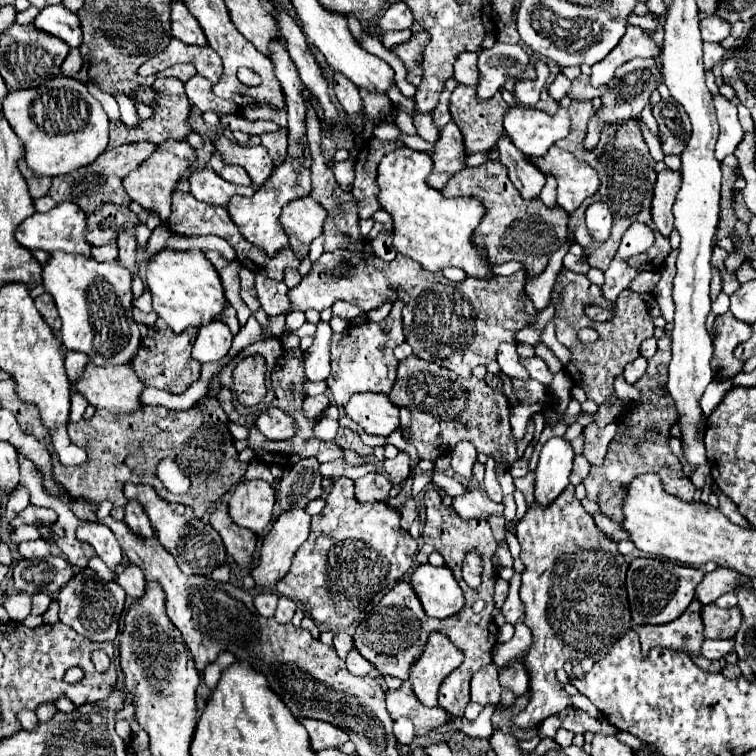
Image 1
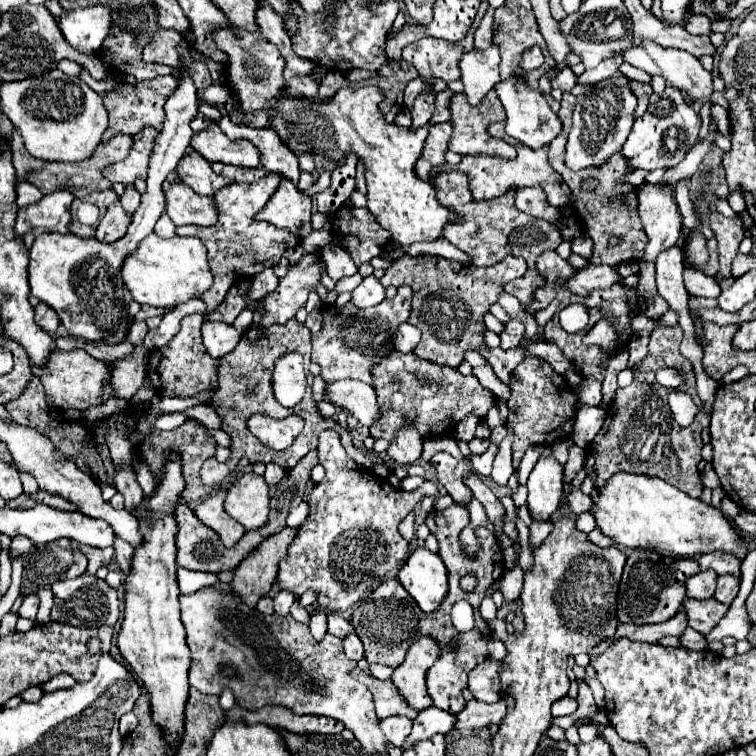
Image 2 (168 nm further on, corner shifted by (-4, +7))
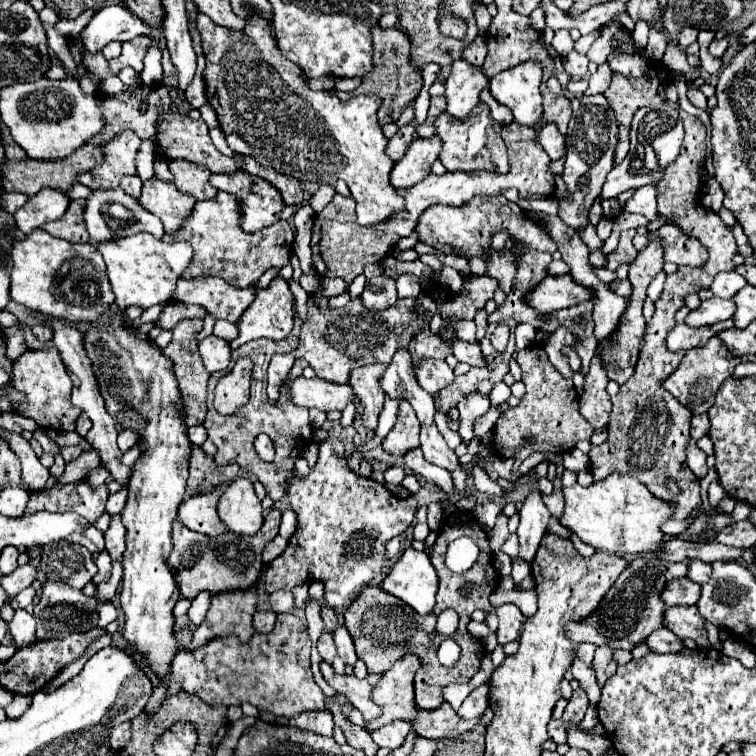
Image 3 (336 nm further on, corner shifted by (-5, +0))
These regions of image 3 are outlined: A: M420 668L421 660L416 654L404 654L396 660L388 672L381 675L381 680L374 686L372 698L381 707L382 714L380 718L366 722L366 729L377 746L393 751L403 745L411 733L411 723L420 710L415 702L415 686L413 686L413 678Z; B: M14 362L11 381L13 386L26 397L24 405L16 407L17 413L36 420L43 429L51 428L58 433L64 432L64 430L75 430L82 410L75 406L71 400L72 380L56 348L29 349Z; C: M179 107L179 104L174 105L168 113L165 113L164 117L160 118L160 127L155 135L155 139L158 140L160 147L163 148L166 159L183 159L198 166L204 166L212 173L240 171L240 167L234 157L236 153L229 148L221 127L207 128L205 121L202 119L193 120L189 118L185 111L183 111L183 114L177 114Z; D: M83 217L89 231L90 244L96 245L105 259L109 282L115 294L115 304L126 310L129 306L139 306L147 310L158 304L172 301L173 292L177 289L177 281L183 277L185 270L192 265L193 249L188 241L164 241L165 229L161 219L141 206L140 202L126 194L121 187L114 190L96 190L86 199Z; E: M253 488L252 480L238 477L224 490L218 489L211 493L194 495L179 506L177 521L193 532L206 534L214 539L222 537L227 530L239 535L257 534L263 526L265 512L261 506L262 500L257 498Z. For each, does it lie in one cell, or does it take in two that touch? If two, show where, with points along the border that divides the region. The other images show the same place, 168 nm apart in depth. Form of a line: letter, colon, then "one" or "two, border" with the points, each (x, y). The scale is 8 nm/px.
A: two, border (410, 723), (406, 720), (398, 719), (368, 730)
B: one
C: two, border (207, 128), (206, 134), (212, 143), (221, 152), (233, 157)
D: two, border (163, 239), (142, 231), (126, 237), (103, 241), (96, 245)
E: two, border (222, 490), (218, 497), (216, 511), (220, 521), (227, 529)

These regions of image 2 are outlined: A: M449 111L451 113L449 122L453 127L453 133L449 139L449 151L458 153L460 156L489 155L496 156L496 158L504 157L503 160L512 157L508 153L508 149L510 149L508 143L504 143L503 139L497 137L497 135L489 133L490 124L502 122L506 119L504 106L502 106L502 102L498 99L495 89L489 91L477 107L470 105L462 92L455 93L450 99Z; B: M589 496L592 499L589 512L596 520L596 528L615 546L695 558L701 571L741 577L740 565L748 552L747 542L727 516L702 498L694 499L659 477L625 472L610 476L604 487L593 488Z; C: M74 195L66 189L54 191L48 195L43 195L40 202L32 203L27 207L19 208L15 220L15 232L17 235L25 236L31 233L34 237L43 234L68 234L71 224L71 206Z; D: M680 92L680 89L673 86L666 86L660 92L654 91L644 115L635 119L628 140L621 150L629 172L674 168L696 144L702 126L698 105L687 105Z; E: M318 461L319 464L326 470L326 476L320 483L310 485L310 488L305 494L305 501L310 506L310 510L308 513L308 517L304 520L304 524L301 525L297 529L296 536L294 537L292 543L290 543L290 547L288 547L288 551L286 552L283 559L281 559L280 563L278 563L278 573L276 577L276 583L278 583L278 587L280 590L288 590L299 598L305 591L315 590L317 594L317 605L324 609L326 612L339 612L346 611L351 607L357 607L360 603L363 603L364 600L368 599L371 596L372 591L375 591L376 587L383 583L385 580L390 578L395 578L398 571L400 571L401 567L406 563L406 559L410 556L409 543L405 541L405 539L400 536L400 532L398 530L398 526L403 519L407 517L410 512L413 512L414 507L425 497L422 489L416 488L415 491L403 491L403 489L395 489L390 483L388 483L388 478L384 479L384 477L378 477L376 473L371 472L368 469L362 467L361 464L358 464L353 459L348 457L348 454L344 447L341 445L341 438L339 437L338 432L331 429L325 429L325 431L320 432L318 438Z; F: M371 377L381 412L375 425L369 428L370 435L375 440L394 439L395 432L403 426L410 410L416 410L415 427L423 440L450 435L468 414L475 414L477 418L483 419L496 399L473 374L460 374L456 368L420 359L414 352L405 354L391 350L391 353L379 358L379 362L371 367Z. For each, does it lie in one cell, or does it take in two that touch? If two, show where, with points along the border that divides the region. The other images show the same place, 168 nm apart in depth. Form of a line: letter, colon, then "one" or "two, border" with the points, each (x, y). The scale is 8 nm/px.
A: one
B: two, border (695, 558), (703, 552), (719, 549), (731, 552), (741, 560)
C: one
D: one
E: one
F: one

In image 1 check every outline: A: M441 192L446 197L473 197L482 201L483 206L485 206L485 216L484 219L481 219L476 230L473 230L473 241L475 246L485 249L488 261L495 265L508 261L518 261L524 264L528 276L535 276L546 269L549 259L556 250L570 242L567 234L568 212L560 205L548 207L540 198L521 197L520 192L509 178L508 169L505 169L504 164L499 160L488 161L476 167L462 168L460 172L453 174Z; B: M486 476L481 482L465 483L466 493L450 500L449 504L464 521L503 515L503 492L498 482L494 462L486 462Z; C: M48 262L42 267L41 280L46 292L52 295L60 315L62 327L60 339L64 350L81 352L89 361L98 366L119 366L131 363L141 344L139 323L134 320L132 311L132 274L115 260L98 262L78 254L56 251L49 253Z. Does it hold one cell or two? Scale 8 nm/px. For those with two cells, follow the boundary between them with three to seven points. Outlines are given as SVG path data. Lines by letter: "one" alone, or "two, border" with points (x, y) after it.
A: one
B: two, border (480, 482), (479, 485), (482, 489), (494, 501), (500, 503)
C: one

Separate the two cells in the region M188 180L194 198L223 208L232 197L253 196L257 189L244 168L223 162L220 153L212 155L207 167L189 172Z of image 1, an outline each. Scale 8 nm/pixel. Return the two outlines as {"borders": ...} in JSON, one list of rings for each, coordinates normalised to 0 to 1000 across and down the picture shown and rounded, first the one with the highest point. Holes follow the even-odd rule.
{"borders":[[[[291,202],[280,205],[275,220],[282,222],[288,233],[307,243],[319,246],[335,245],[332,235],[328,234],[323,222],[319,222],[319,220],[315,218],[302,218],[300,214],[295,214]]],[[[274,220],[249,229],[251,255],[261,265],[283,272],[302,274],[310,259],[335,259],[340,247],[307,243],[288,233],[283,224]]]]}

